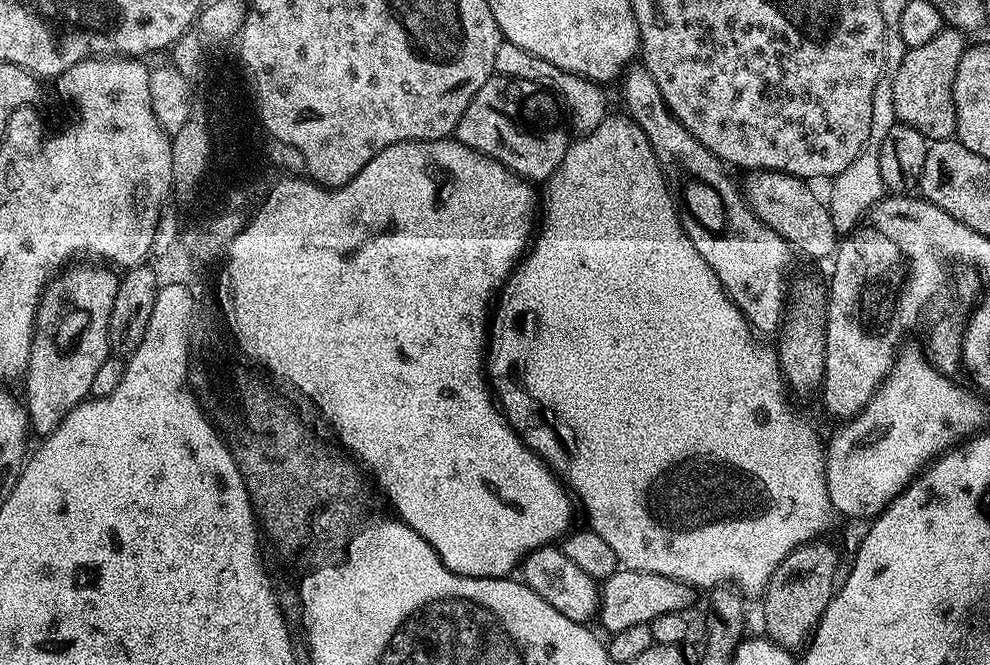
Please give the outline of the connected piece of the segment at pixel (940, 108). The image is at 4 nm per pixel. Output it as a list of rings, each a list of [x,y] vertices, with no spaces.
[[[946,26],[930,42],[905,51],[894,74],[894,114],[899,123],[924,135],[925,140],[950,140],[956,134],[956,107],[952,97],[954,74],[966,47],[966,36]]]

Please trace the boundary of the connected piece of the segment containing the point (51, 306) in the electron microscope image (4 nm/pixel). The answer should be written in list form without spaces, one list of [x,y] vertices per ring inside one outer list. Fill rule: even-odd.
[[[108,266],[70,267],[63,269],[61,280],[49,279],[36,307],[36,326],[32,330],[32,350],[26,369],[28,382],[24,390],[28,394],[28,422],[31,431],[35,435],[37,432],[40,438],[51,436],[67,412],[89,399],[98,366],[110,359],[108,323],[120,276],[112,273],[113,269]]]

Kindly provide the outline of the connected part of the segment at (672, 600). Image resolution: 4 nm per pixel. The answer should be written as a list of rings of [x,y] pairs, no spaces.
[[[617,570],[600,588],[598,621],[608,634],[621,632],[635,624],[651,624],[654,618],[671,612],[687,613],[696,600],[697,589],[693,585],[676,580],[672,576]]]

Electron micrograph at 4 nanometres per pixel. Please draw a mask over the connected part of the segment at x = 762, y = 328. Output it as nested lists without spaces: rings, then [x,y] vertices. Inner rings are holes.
[[[636,62],[623,73],[620,84],[620,96],[624,99],[627,115],[646,134],[650,146],[654,150],[656,160],[664,172],[664,179],[668,182],[668,190],[672,199],[676,201],[677,209],[681,215],[680,225],[686,230],[690,242],[694,242],[694,250],[706,258],[706,266],[718,274],[718,282],[726,290],[733,302],[742,310],[749,324],[757,333],[775,333],[780,327],[782,309],[786,304],[786,279],[784,280],[784,267],[788,264],[790,245],[774,230],[765,225],[751,211],[745,203],[741,191],[728,181],[725,165],[706,146],[702,146],[687,130],[675,119],[668,107],[664,104],[662,94],[658,90],[658,82],[644,68],[643,63]]]

